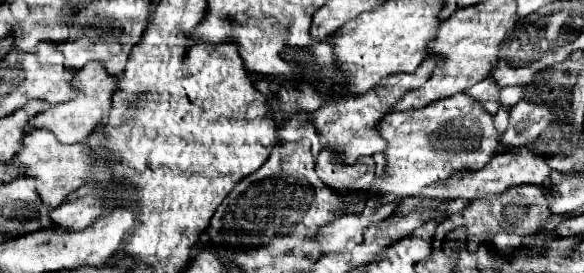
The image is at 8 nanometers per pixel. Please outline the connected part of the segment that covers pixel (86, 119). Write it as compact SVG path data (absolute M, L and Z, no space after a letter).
M100 61L88 63L86 67L82 67L82 71L76 71L76 77L74 77L74 85L80 89L78 97L68 103L54 105L54 107L50 107L50 111L44 111L42 115L38 115L38 119L34 119L34 127L54 131L54 135L58 137L60 143L84 141L88 135L94 133L96 125L102 125L102 121L108 117L108 113L112 109L112 97L118 91L118 79L120 77L110 75L106 71L104 63L100 63Z

